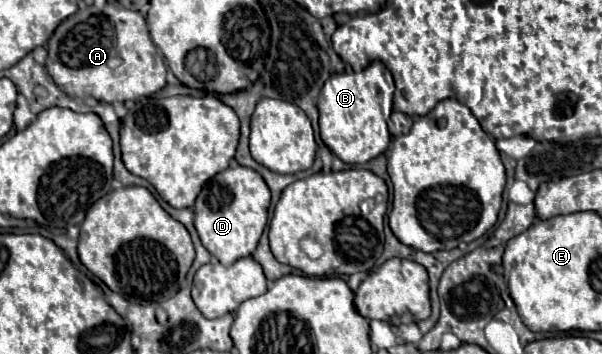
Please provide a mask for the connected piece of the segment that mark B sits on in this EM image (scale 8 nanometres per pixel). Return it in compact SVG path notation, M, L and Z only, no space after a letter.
M379 61L359 73L337 73L329 77L319 95L319 135L323 143L347 165L367 163L385 153L391 143L387 121L383 117L383 95L393 93L393 78Z

